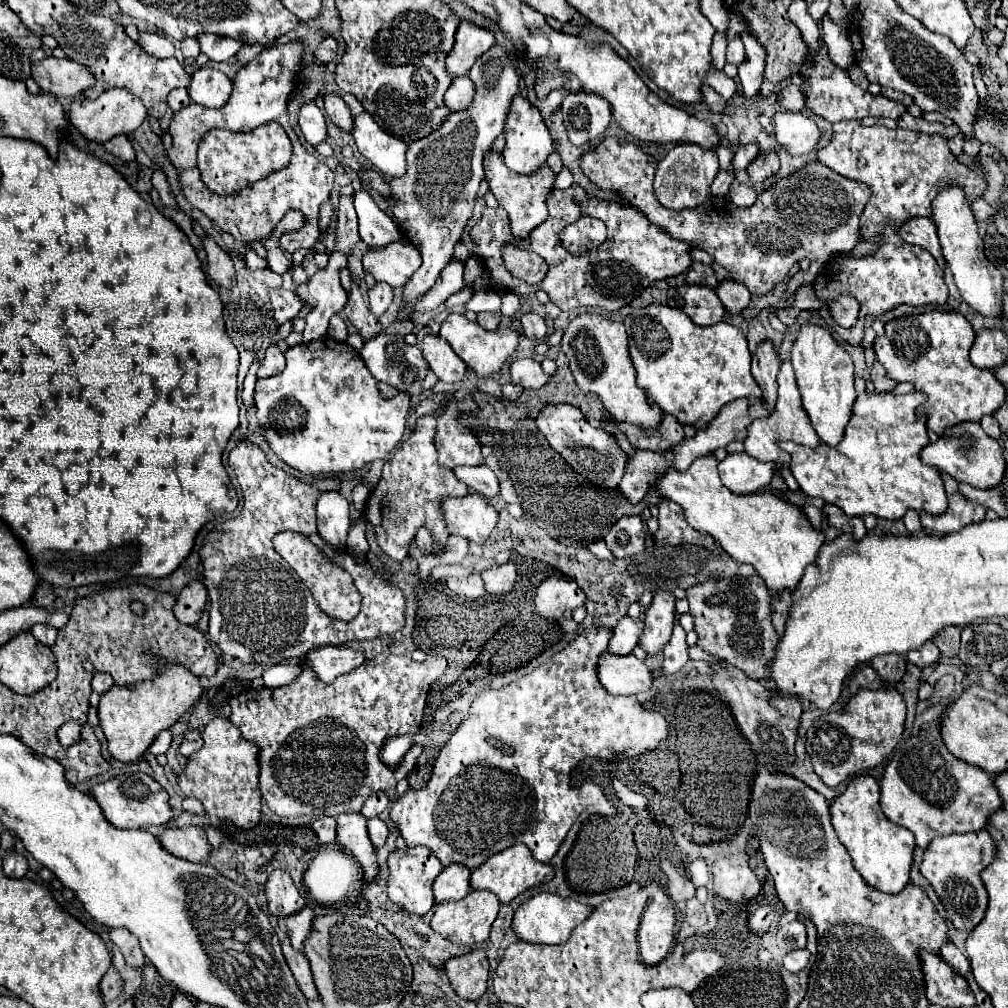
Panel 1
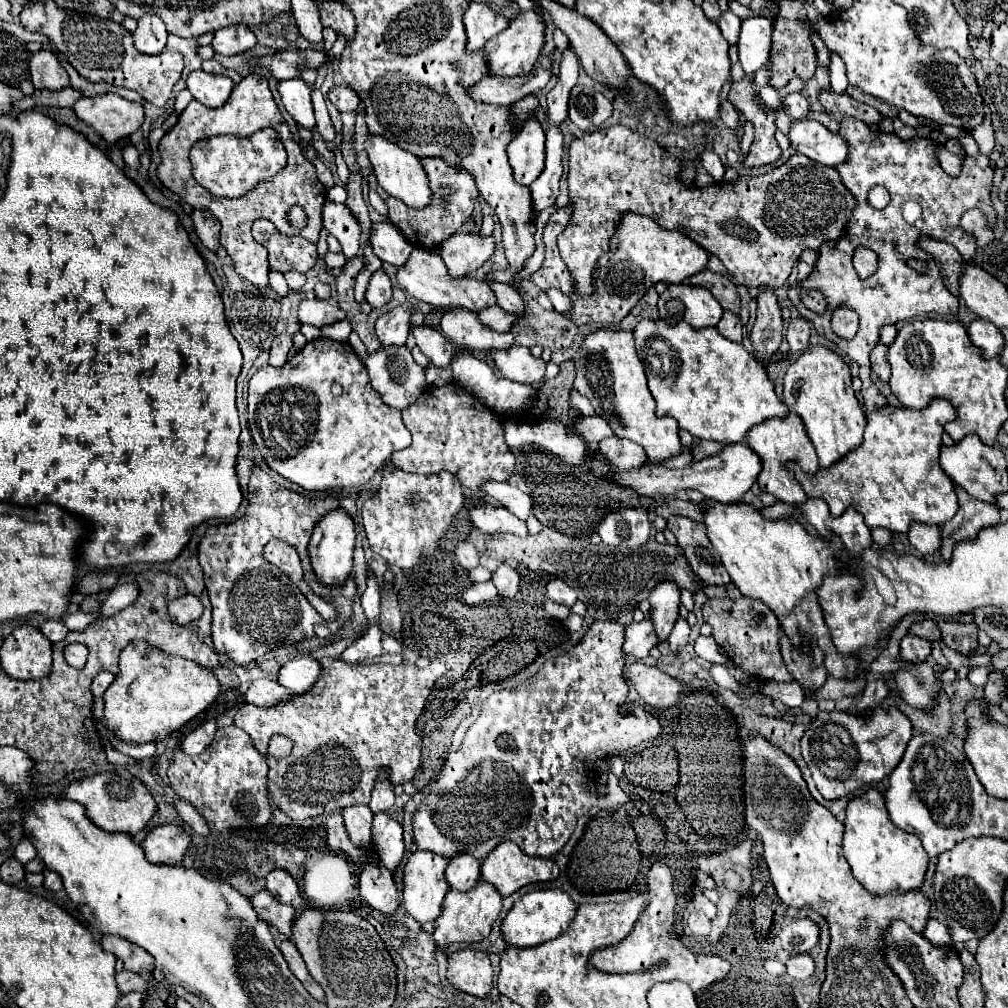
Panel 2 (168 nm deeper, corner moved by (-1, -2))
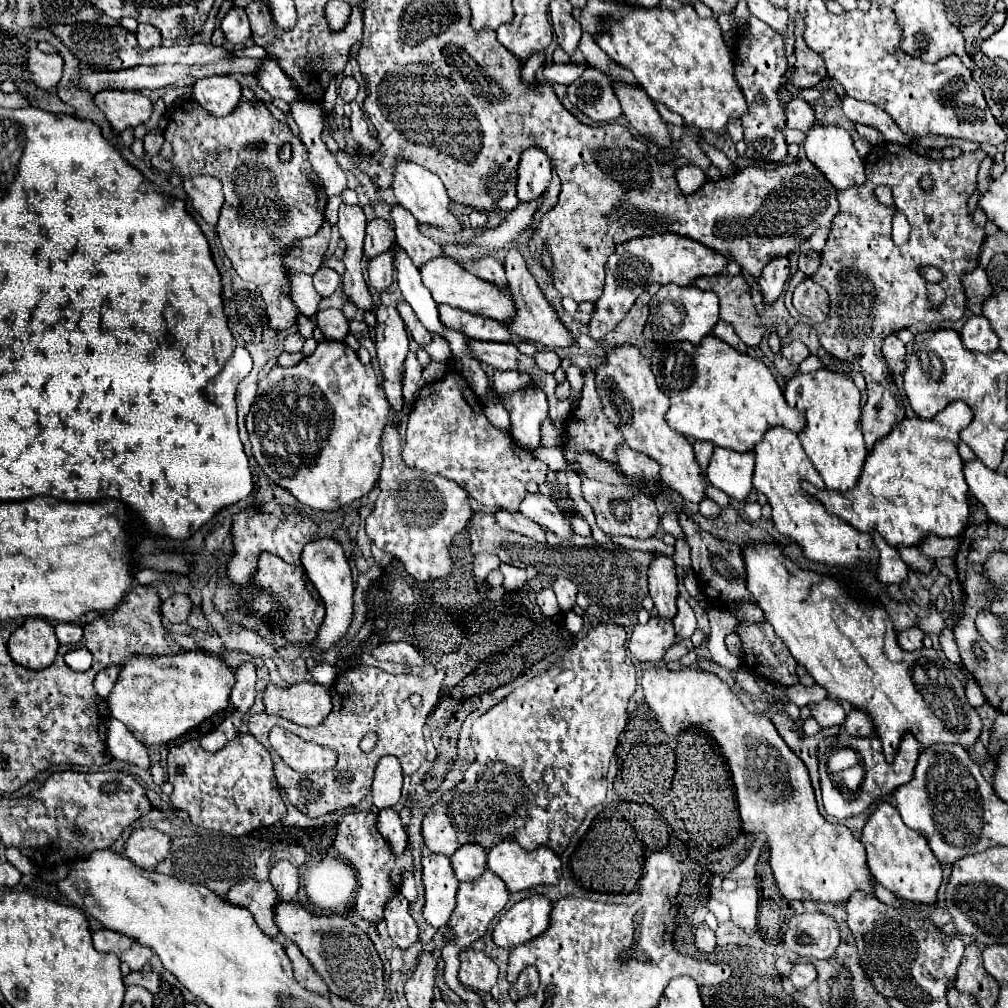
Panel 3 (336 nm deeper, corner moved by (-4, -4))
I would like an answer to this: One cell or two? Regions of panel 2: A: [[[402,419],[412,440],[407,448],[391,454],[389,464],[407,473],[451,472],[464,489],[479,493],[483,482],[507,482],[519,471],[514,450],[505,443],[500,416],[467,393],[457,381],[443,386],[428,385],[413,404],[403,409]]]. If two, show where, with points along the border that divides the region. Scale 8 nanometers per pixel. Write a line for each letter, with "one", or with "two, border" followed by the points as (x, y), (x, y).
A: one

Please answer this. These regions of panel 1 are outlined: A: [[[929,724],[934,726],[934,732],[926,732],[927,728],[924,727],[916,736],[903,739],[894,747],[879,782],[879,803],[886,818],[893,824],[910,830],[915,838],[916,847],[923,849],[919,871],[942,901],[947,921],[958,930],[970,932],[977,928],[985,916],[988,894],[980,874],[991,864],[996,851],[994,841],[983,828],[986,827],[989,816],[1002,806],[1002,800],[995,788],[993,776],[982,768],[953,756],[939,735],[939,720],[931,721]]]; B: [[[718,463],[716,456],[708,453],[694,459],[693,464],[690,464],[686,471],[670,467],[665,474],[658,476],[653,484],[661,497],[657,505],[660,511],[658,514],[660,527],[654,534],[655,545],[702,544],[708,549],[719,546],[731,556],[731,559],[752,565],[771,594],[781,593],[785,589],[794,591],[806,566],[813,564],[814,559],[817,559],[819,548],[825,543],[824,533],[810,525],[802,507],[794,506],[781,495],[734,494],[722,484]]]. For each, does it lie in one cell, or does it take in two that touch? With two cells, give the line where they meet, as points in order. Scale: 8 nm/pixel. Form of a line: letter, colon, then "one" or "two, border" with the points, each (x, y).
A: two, border (982, 829), (972, 832), (954, 832), (939, 835), (923, 849)
B: two, border (661, 497), (675, 502), (681, 508), (685, 521), (695, 530), (708, 534), (716, 545)

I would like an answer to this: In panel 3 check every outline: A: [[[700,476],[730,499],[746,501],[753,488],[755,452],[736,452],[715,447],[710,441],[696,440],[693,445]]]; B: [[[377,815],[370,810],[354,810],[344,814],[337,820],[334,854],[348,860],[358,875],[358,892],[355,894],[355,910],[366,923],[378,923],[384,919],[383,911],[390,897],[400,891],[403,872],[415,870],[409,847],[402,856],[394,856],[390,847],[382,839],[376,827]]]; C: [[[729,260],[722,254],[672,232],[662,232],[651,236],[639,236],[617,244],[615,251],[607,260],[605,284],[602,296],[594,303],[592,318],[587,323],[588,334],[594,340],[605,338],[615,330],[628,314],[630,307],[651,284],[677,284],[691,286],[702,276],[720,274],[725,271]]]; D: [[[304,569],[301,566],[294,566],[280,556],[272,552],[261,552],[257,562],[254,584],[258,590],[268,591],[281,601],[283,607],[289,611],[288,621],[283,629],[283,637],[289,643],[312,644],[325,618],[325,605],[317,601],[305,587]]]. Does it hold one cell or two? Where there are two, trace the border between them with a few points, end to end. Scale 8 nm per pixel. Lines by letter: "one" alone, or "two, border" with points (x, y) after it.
A: two, border (715, 447), (707, 463), (706, 481)
B: one
C: one
D: one

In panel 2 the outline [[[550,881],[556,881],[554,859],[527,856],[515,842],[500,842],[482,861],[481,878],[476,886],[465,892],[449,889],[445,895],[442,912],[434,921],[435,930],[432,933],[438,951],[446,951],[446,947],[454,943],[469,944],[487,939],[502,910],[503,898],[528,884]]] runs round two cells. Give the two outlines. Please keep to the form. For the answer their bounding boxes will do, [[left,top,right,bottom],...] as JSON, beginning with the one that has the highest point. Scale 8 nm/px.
[[481,840,556,898],[432,878,503,951]]

